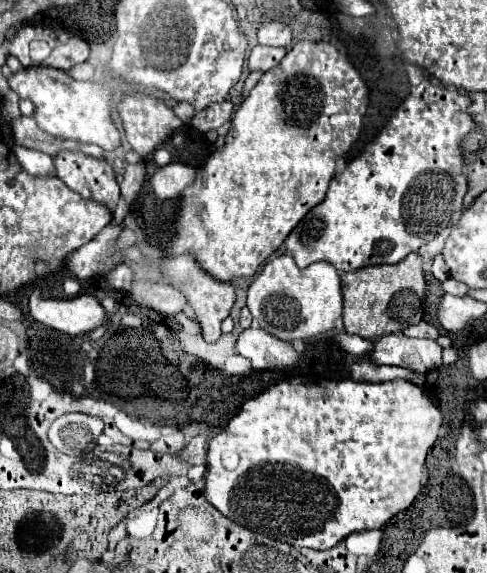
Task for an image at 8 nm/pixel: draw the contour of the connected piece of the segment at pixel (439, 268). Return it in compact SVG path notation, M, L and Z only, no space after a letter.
M441 255L435 257L433 267L431 267L431 273L433 273L433 277L439 279L439 281L445 281L445 279L449 277L449 271L447 271L447 265L445 265L445 259L443 259Z

